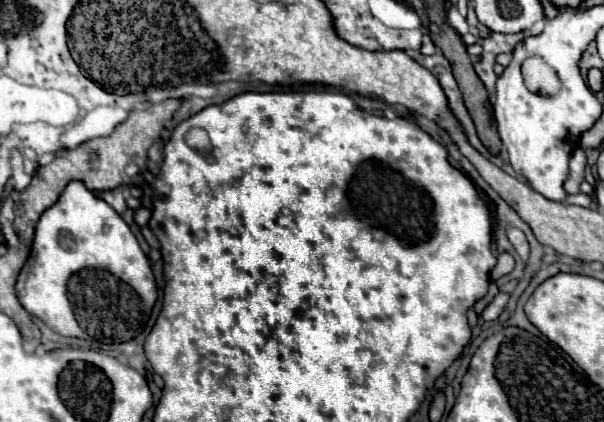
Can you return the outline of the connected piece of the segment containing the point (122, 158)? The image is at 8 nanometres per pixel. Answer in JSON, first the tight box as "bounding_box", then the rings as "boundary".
{"bounding_box":[16,99,180,255],"boundary":[[[170,99],[164,103],[152,105],[148,111],[132,111],[128,115],[128,119],[122,125],[118,125],[110,137],[90,139],[90,141],[82,143],[80,147],[72,149],[66,157],[58,157],[52,163],[40,167],[38,175],[32,179],[32,183],[16,197],[16,227],[20,229],[20,245],[18,245],[16,253],[30,255],[36,221],[48,207],[52,207],[58,201],[58,197],[62,195],[64,187],[70,181],[82,181],[90,191],[112,191],[120,185],[132,185],[132,181],[126,179],[126,175],[124,175],[124,167],[128,163],[136,163],[138,167],[144,167],[150,145],[154,141],[159,146],[164,145],[161,138],[156,140],[160,129],[168,121],[168,119],[162,119],[162,115],[170,113],[170,117],[172,117],[172,111],[178,109],[178,105],[180,105],[178,99],[176,101]]]}

